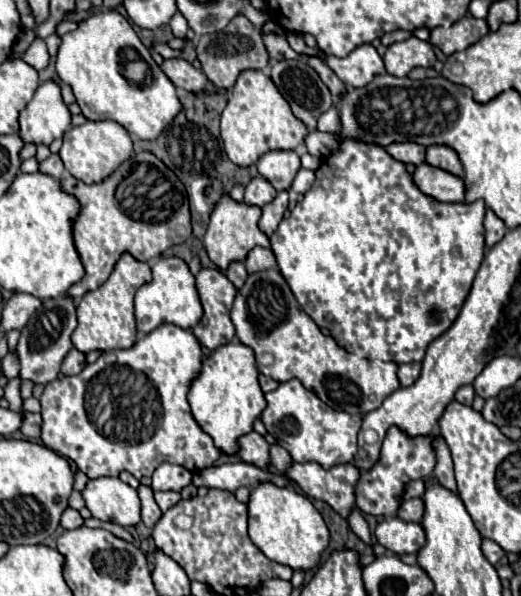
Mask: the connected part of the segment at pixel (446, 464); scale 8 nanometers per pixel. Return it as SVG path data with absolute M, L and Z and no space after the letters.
M436 435L434 445L436 445L436 457L438 457L434 477L442 487L446 487L452 493L458 493L456 479L454 479L454 469L452 469L452 457L448 453L448 445L444 445L444 439L440 435Z

